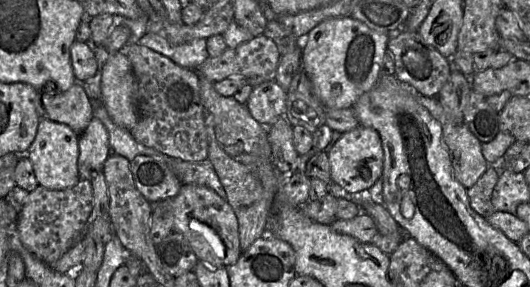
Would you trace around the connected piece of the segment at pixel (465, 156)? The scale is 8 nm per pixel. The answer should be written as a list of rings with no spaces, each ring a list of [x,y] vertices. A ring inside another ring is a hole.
[[[423,94],[417,96],[417,101],[424,106],[442,127],[443,138],[447,145],[452,172],[457,181],[467,189],[472,187],[478,179],[484,174],[489,163],[484,158],[481,151],[481,143],[468,129],[465,123],[461,125],[454,124],[448,117],[444,107],[435,97],[428,97]]]

